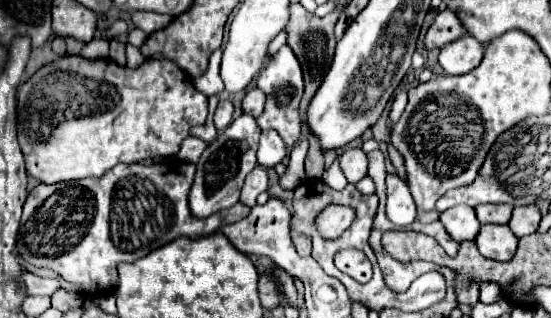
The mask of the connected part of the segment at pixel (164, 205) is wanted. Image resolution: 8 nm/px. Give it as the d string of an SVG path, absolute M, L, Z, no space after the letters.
M188 162L118 164L102 178L38 184L28 192L24 204L22 224L18 232L18 252L26 264L56 270L68 282L80 284L84 292L90 296L98 296L98 292L108 292L118 282L116 266L120 262L134 262L180 236L198 238L216 232L220 226L234 224L236 220L242 220L248 214L250 206L238 202L224 212L216 212L216 216L208 216L208 220L196 220L196 216L188 212L188 188L192 188L194 174L196 174L196 164L188 164Z

